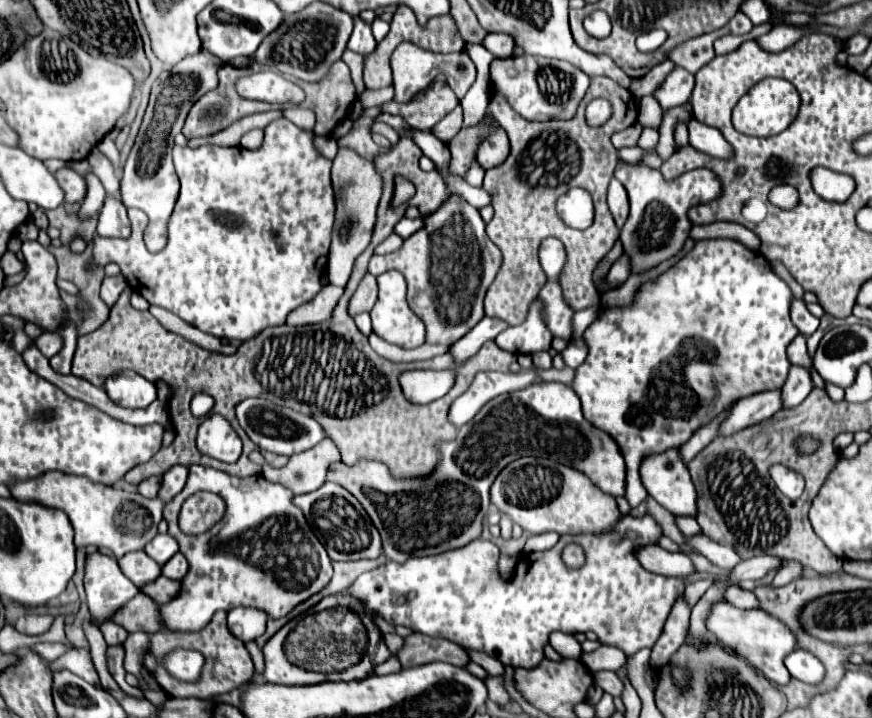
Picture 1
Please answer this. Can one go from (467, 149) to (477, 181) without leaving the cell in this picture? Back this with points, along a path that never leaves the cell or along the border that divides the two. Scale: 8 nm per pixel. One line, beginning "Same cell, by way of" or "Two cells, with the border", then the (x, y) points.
Two cells, with the border (464, 178), (466, 177), (466, 172), (470, 169), (470, 164), (476, 162)

